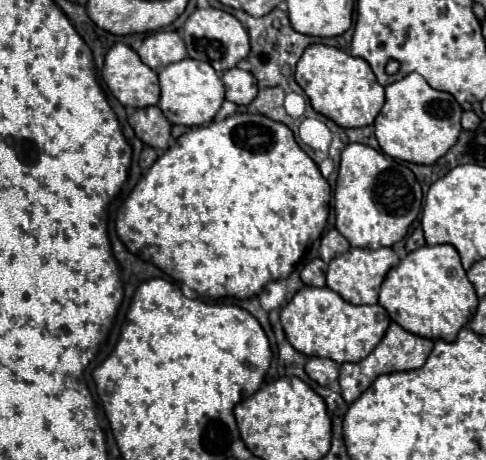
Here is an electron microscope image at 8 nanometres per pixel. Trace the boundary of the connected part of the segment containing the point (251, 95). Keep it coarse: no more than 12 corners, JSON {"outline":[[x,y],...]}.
{"outline":[[246,70],[224,72],[226,100],[248,106],[258,96],[256,78]]}

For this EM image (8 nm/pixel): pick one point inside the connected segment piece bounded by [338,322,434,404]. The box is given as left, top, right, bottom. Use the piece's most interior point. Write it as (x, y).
(399, 351)

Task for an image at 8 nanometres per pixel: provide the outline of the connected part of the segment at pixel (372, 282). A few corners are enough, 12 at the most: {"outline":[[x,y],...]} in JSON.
{"outline":[[350,248],[336,256],[326,286],[346,302],[378,304],[392,248]]}

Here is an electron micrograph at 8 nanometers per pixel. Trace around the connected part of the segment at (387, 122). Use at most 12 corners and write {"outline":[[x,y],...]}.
{"outline":[[412,72],[386,86],[384,154],[434,164],[462,132],[452,94]]}

